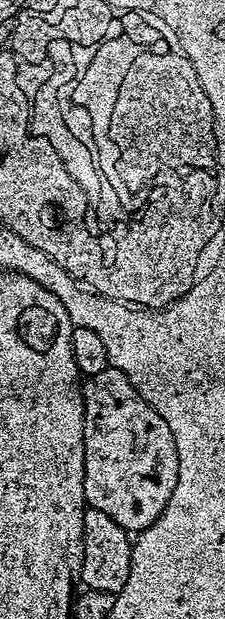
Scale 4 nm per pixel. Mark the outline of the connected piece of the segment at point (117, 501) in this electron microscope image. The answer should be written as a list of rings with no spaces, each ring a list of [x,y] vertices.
[[[105,367],[100,373],[89,376],[85,380],[82,396],[84,397],[84,473],[86,474],[84,497],[86,506],[100,509],[100,513],[108,513],[108,517],[112,517],[112,521],[116,521],[116,525],[120,525],[127,533],[137,533],[148,529],[148,525],[152,525],[152,521],[156,521],[156,517],[164,513],[168,505],[168,497],[172,497],[172,489],[176,489],[178,458],[176,457],[176,441],[172,441],[172,429],[168,429],[164,417],[160,417],[160,413],[156,413],[156,409],[152,409],[152,405],[148,405],[148,401],[140,397],[140,393],[136,393],[132,381],[128,381],[128,377],[124,377],[124,373],[120,373],[120,369],[115,367]]]

